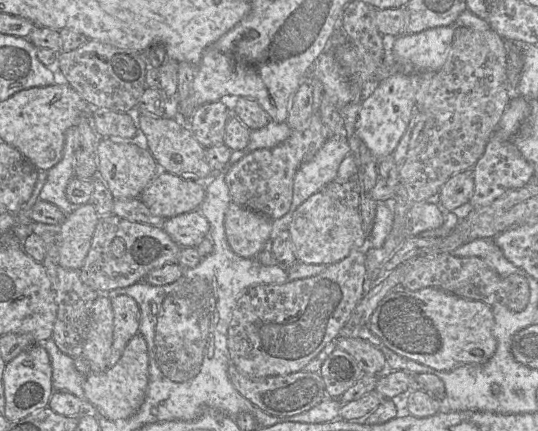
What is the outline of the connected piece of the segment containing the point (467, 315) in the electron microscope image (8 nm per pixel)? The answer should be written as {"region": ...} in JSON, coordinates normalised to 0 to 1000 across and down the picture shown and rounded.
{"region":[[[738,664],[704,703],[686,756],[730,817],[814,861],[900,845],[924,805],[916,777],[918,735],[909,708],[807,666],[768,675]]]}

